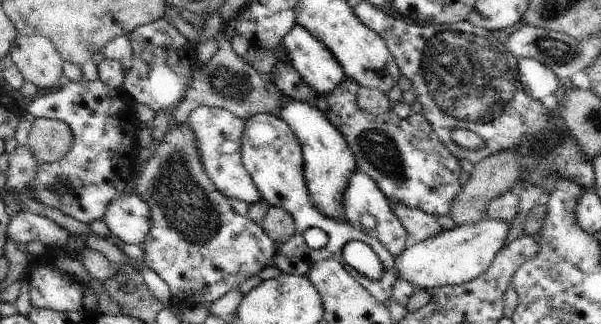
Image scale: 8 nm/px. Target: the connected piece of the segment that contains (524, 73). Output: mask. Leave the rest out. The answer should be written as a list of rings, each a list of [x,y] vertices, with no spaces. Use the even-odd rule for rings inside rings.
[[[532,58],[518,61],[517,74],[523,90],[533,99],[542,100],[549,95],[557,94],[561,81],[557,75]]]

